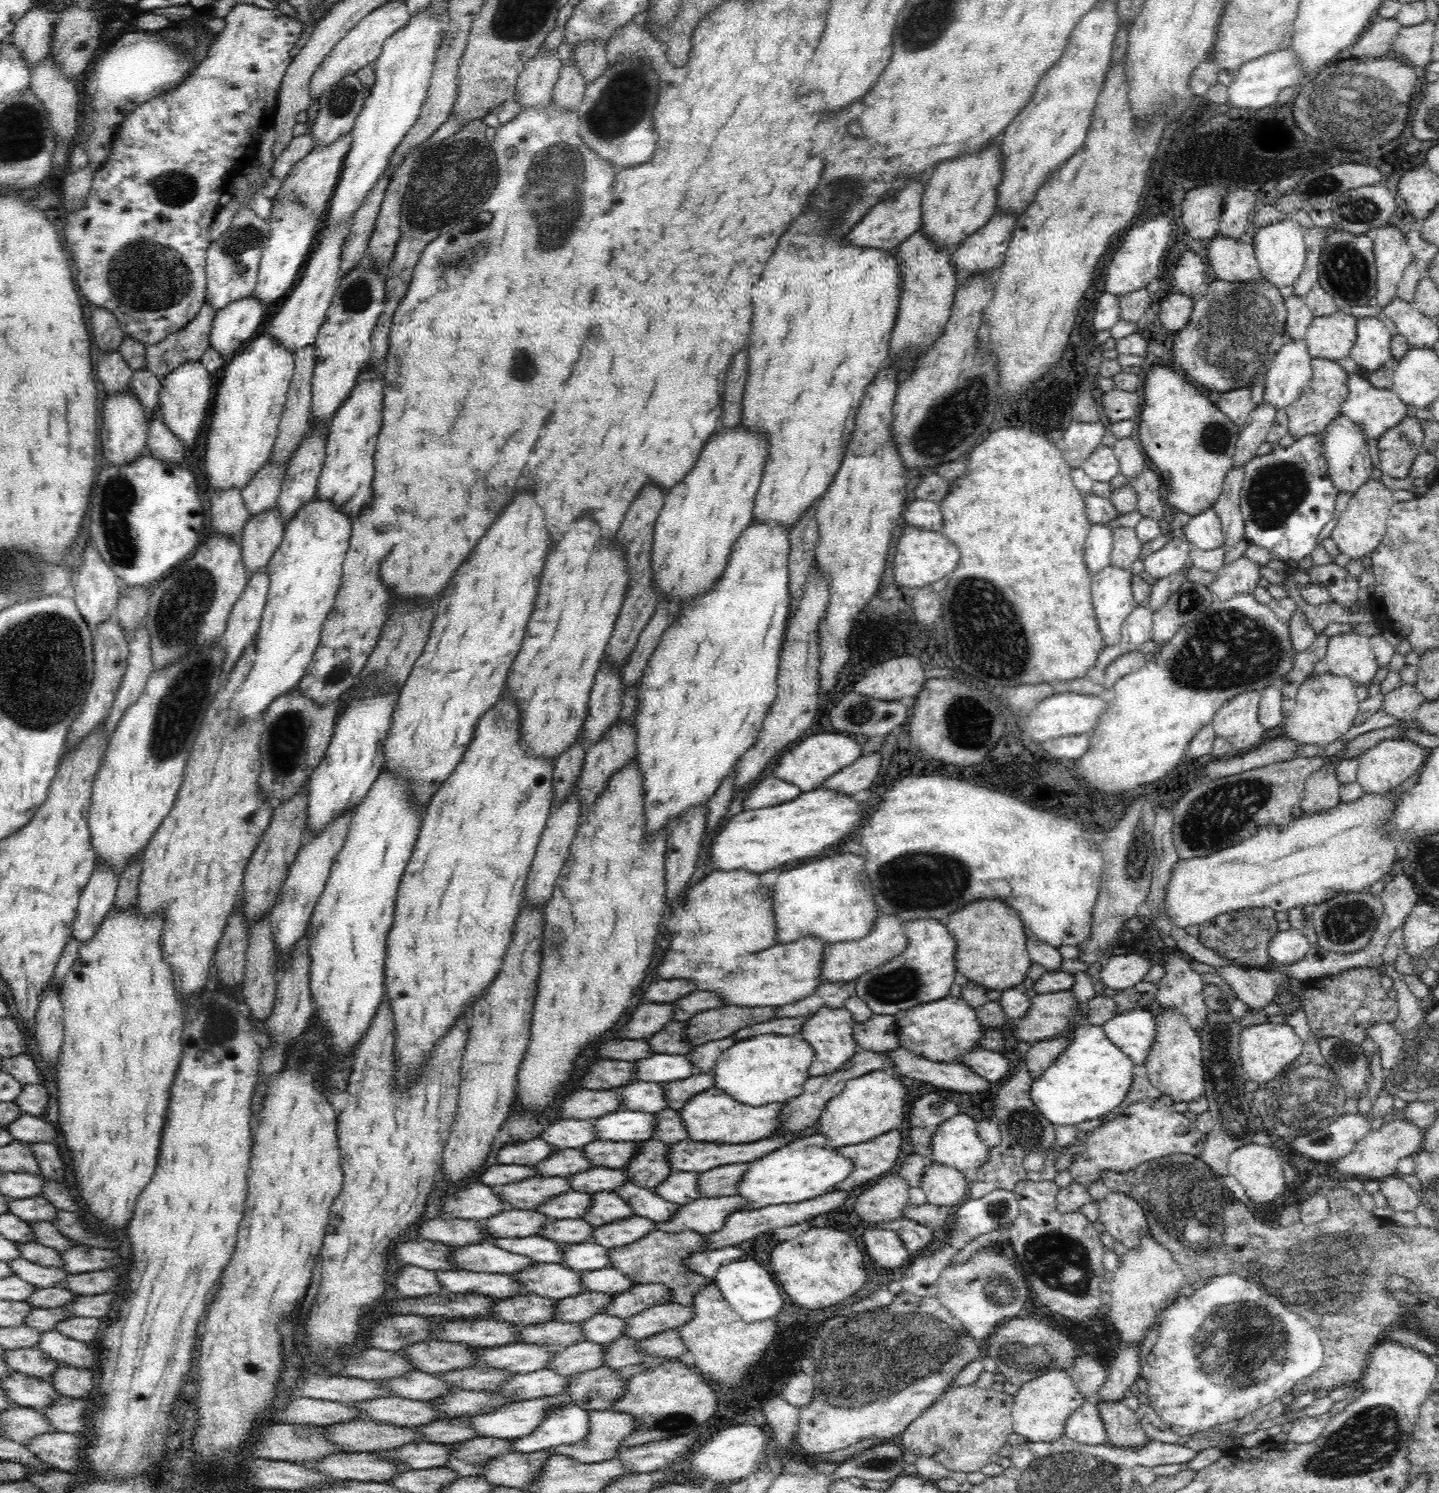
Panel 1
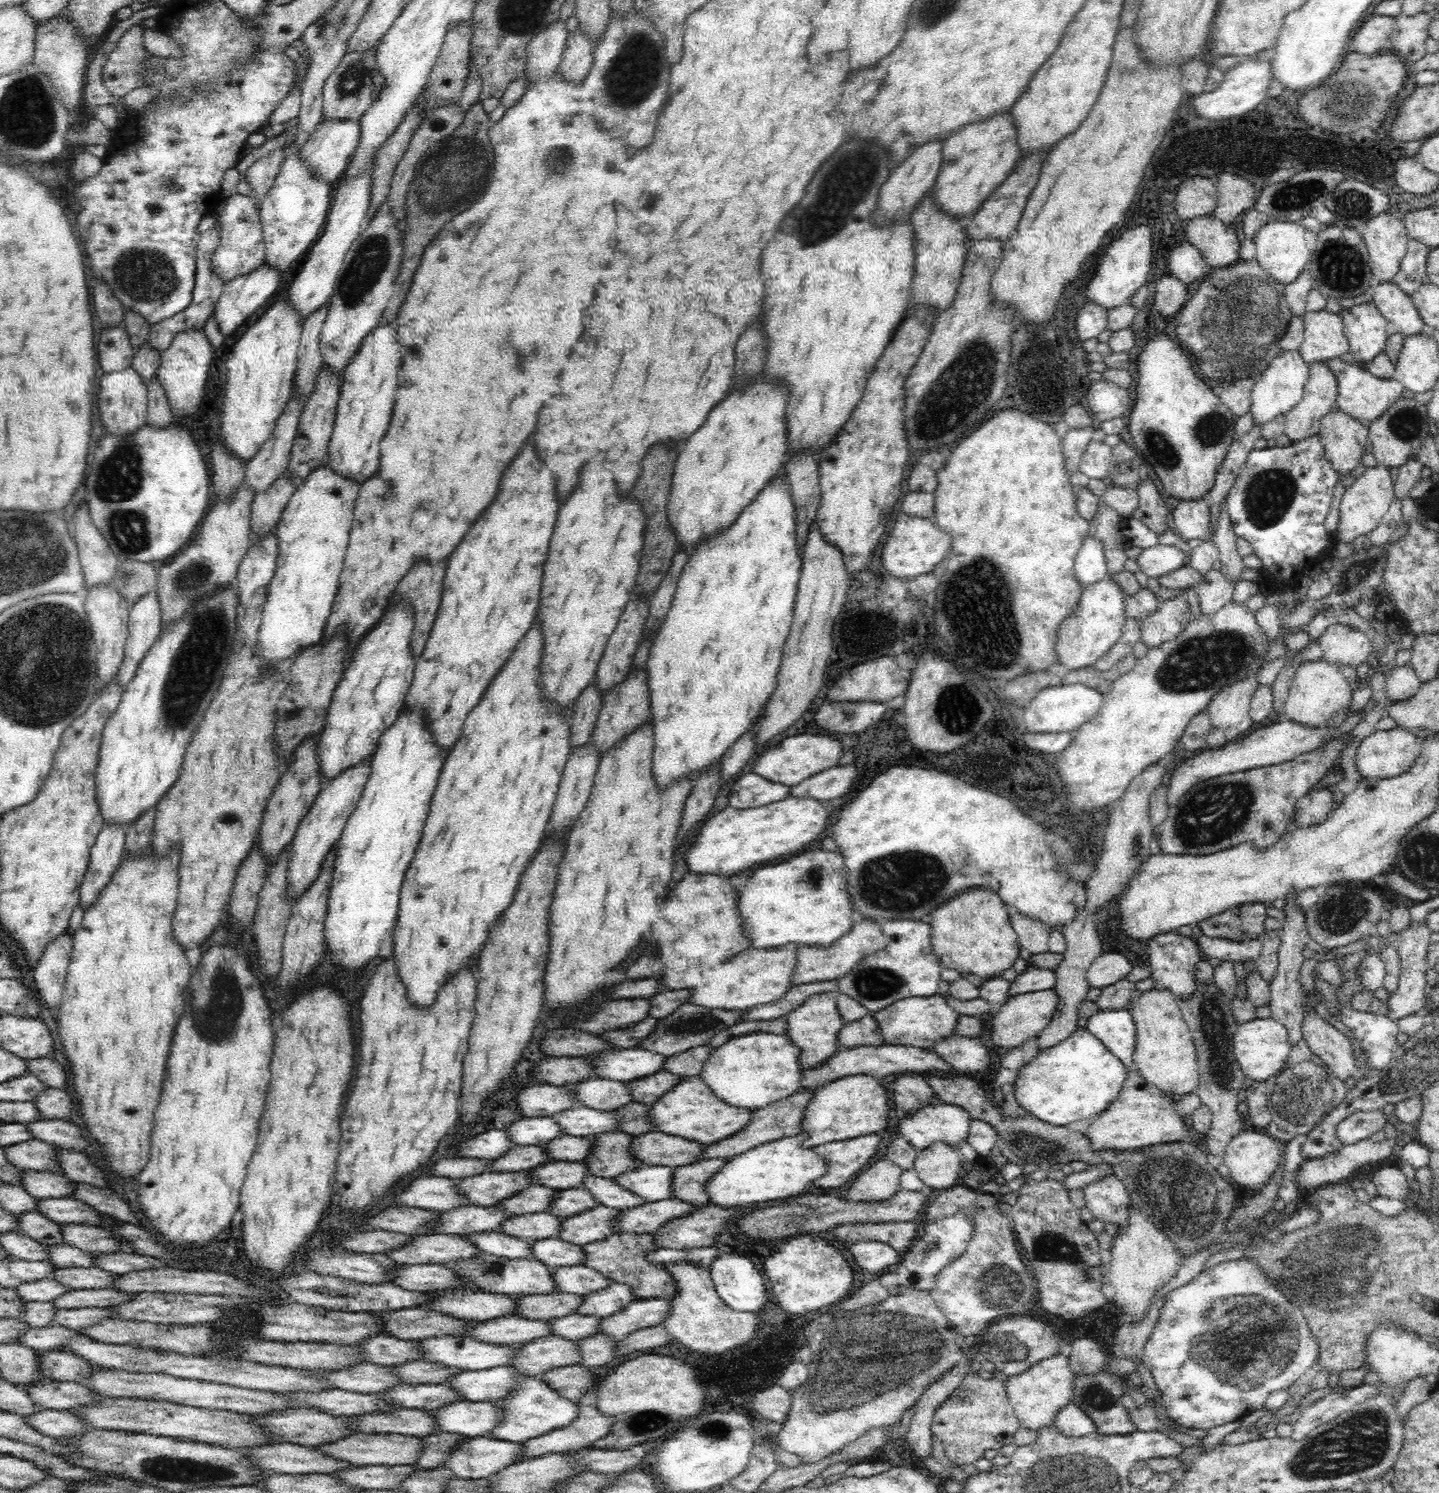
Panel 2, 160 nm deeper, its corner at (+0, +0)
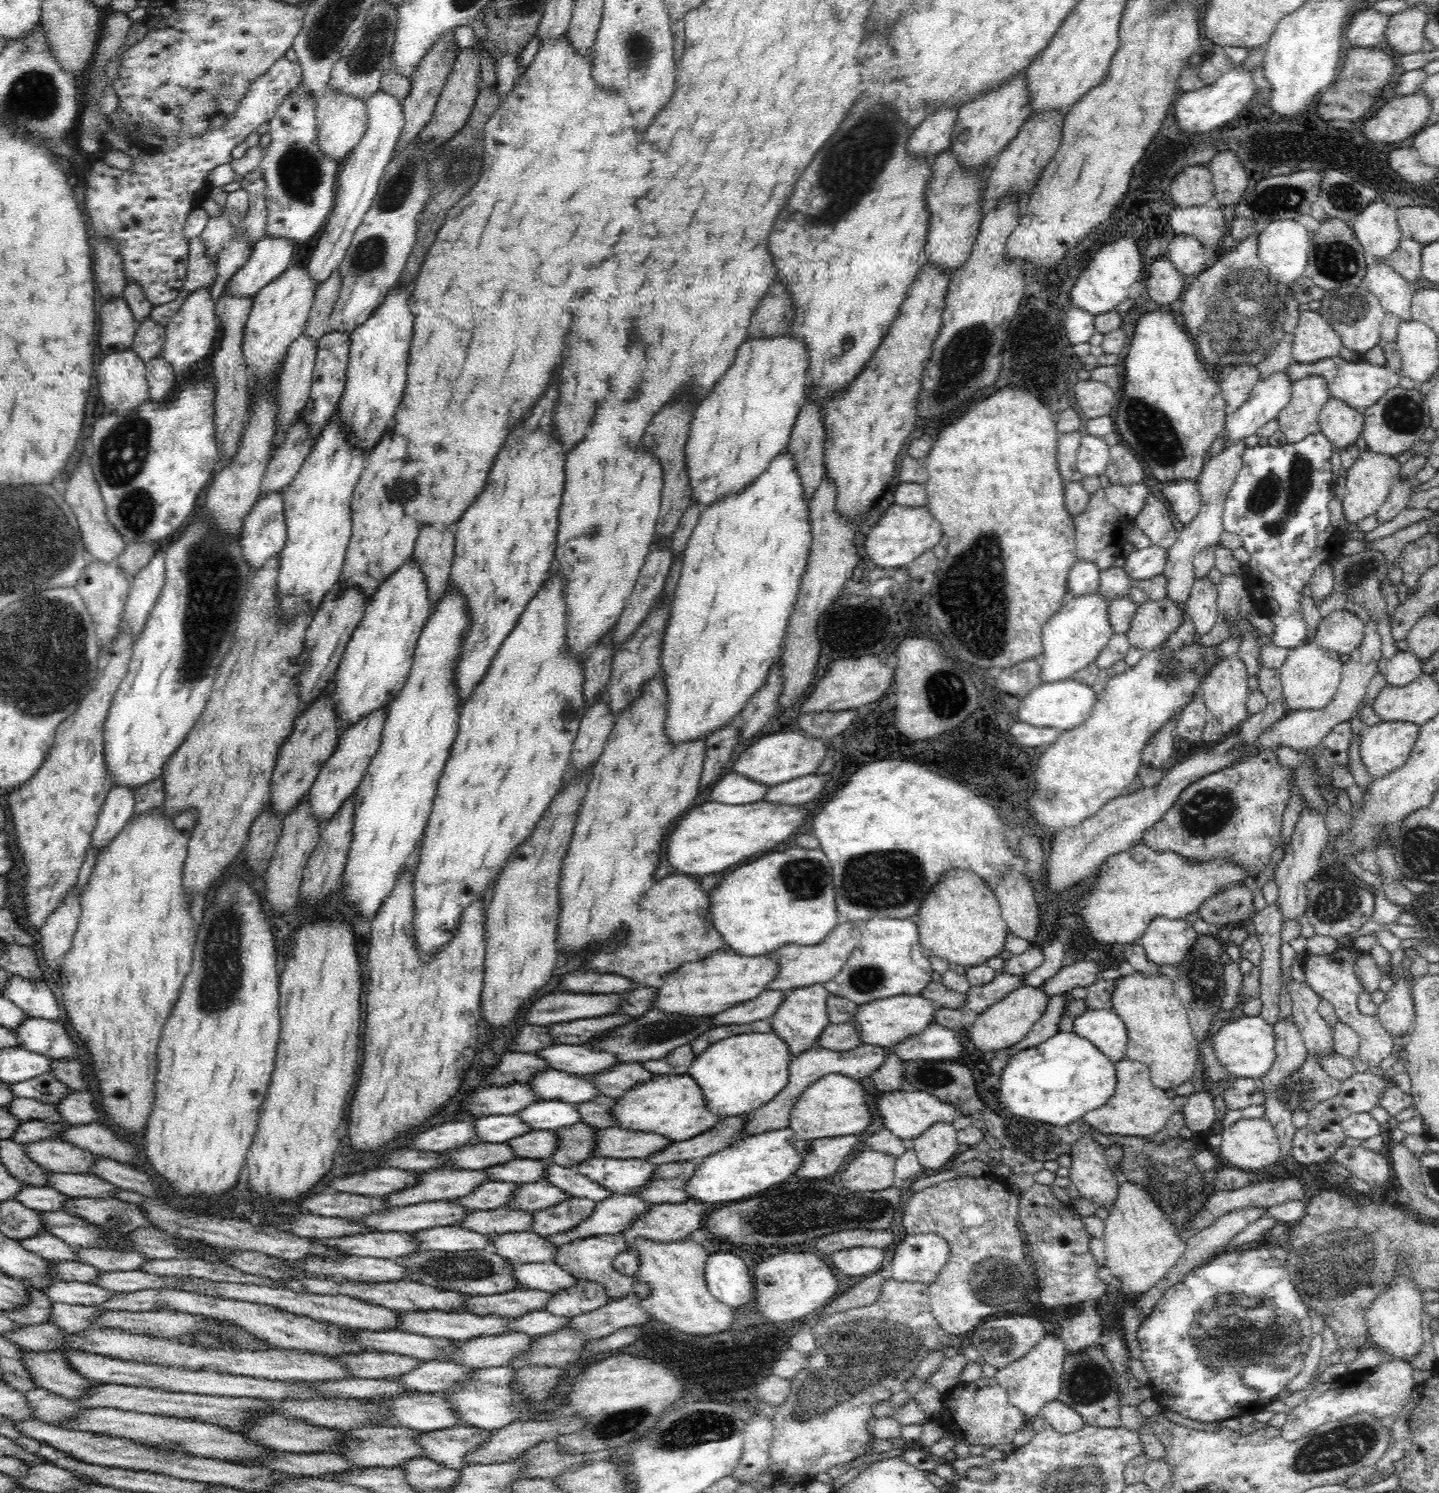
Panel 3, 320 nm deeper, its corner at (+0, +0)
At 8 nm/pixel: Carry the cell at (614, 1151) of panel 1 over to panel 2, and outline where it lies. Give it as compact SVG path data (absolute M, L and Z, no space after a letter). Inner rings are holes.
M566 1133L541 1144L551 1158L570 1162L583 1162L590 1154L592 1145L591 1137L572 1136Z

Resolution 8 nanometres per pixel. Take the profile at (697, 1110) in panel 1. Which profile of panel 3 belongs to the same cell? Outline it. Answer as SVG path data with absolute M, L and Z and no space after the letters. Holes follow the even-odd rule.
M688 1074L656 1075L648 1082L633 1086L623 1095L614 1099L614 1106L609 1110L615 1126L621 1129L659 1134L664 1138L680 1142L710 1130L718 1121L724 1119L708 1110L701 1088Z

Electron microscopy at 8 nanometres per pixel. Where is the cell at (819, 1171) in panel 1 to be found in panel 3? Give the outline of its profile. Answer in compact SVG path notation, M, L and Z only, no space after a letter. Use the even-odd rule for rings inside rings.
M788 1127L780 1130L771 1130L762 1134L748 1135L742 1140L727 1146L724 1150L719 1150L717 1153L708 1155L706 1158L700 1160L701 1163L696 1167L694 1174L688 1179L685 1186L686 1192L695 1201L718 1206L753 1197L763 1190L768 1190L772 1186L779 1185L783 1180L794 1177L795 1170L801 1165L801 1156L791 1145L791 1142L796 1140L794 1136L793 1130Z

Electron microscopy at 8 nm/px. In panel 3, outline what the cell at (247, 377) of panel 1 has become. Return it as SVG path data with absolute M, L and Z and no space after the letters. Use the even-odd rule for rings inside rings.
M292 265L273 278L252 298L253 303L244 328L243 354L252 384L270 390L279 386L290 345L303 333L314 302L317 286L306 265Z

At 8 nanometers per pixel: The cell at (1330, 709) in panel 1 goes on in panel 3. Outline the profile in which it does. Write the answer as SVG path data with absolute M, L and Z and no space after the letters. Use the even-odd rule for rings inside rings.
M1316 641L1292 647L1283 665L1279 668L1285 704L1288 711L1320 710L1330 704L1341 681L1343 663L1331 659Z

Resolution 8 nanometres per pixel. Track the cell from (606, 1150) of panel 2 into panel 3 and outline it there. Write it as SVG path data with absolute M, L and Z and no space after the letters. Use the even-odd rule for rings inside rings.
M577 1122L553 1131L559 1141L550 1159L556 1164L575 1168L583 1160L596 1157L593 1153L596 1129L598 1128L594 1128L584 1122Z

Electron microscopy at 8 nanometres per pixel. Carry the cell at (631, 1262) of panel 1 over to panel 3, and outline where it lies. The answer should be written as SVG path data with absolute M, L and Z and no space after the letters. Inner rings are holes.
M619 1234L576 1238L576 1240L557 1248L553 1262L574 1278L597 1282L605 1286L606 1295L610 1297L610 1300L624 1298L628 1294L634 1294L640 1299L644 1299L646 1296L650 1296L649 1286L645 1282L638 1282L633 1276L620 1274L612 1266L613 1258L617 1254L625 1252L627 1248L626 1239Z

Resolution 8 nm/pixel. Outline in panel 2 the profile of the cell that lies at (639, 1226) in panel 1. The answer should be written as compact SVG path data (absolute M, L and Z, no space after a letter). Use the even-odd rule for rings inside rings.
M598 1203L597 1207L583 1210L578 1215L559 1218L561 1229L557 1237L570 1244L585 1245L622 1233L611 1229L618 1211Z

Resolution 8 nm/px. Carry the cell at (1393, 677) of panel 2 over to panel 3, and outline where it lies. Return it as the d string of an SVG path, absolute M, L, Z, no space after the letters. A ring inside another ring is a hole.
M1409 648L1408 651L1398 651L1388 659L1384 676L1392 686L1406 686L1422 673L1421 662Z

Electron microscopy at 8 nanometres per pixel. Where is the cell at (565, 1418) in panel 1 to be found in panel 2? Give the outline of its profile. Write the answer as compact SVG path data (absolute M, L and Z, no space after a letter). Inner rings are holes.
M526 1375L518 1378L516 1390L494 1403L497 1408L503 1408L503 1421L491 1430L491 1437L514 1444L524 1444L526 1440L532 1440L551 1430L571 1425L579 1413L579 1404L560 1396L560 1393L548 1387L546 1382L538 1376Z

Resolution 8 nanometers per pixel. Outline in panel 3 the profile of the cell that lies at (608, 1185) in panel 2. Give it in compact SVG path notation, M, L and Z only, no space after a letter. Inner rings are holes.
M552 1159L546 1161L543 1172L545 1180L552 1186L563 1190L570 1197L587 1198L597 1203L614 1195L607 1188L576 1172L574 1168L556 1164Z

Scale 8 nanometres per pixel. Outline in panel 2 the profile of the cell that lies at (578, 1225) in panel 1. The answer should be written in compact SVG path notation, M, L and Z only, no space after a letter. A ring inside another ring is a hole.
M539 1212L515 1215L504 1219L497 1231L516 1238L537 1241L545 1238L556 1238L560 1229L558 1216L548 1212Z

